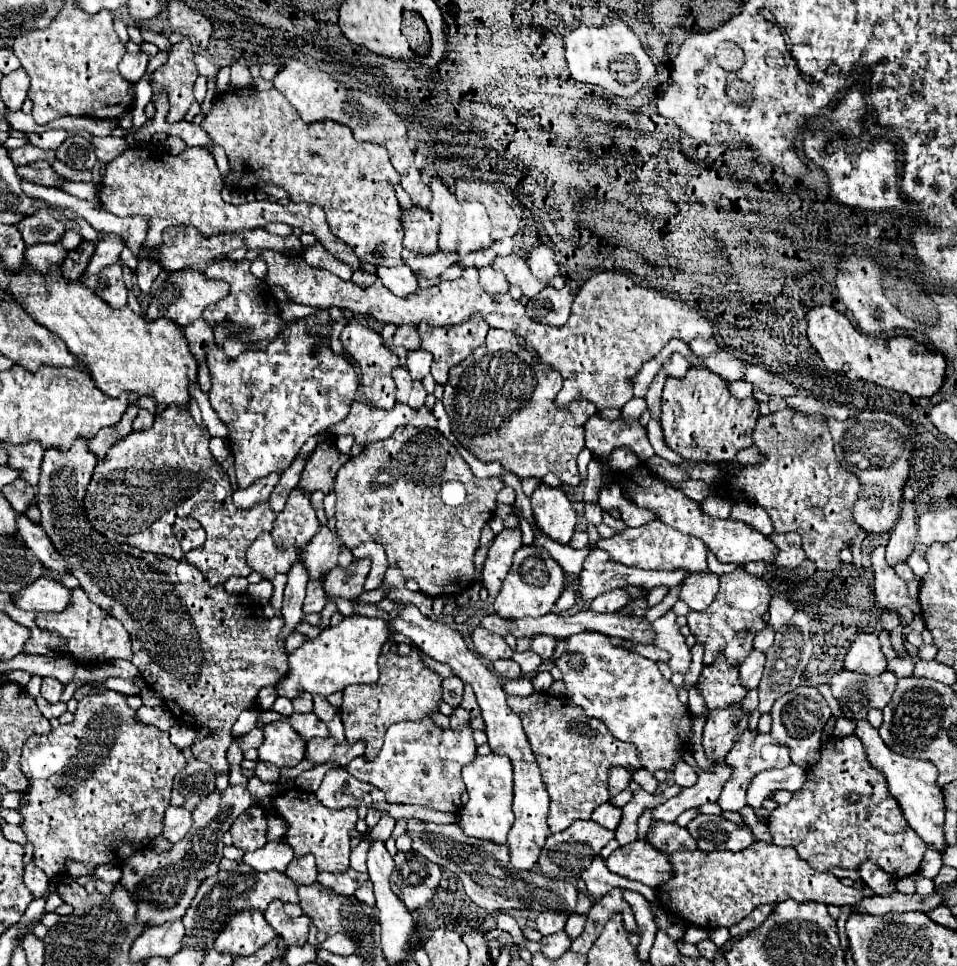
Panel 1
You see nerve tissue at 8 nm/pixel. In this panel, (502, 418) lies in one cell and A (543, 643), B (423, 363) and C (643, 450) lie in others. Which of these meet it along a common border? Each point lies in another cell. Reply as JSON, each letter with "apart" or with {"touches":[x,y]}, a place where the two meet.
{"A":"apart","B":"apart","C":{"touches":[584,428]}}

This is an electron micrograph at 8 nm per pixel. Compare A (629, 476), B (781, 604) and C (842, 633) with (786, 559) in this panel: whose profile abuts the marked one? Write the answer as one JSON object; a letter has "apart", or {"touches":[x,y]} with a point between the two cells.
{"A":{"touches":[774,545]},"B":"apart","C":{"touches":[788,567]}}

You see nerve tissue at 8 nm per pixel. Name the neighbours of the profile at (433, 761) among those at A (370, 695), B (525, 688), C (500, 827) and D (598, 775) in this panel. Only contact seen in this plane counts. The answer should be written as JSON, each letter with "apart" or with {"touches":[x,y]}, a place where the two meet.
{"A":{"touches":[385,733]},"B":"apart","C":{"touches":[461,773]},"D":"apart"}

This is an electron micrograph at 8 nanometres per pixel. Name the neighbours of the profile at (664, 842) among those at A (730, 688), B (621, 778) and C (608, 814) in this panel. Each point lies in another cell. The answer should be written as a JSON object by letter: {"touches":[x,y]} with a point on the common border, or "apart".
{"A":"apart","B":"apart","C":"apart"}

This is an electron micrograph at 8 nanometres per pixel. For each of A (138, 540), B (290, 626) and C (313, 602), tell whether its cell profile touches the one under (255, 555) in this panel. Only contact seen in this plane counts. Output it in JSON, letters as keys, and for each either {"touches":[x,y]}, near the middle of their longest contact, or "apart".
{"A":{"touches":[247,549]},"B":{"touches":[291,565]},"C":"apart"}

